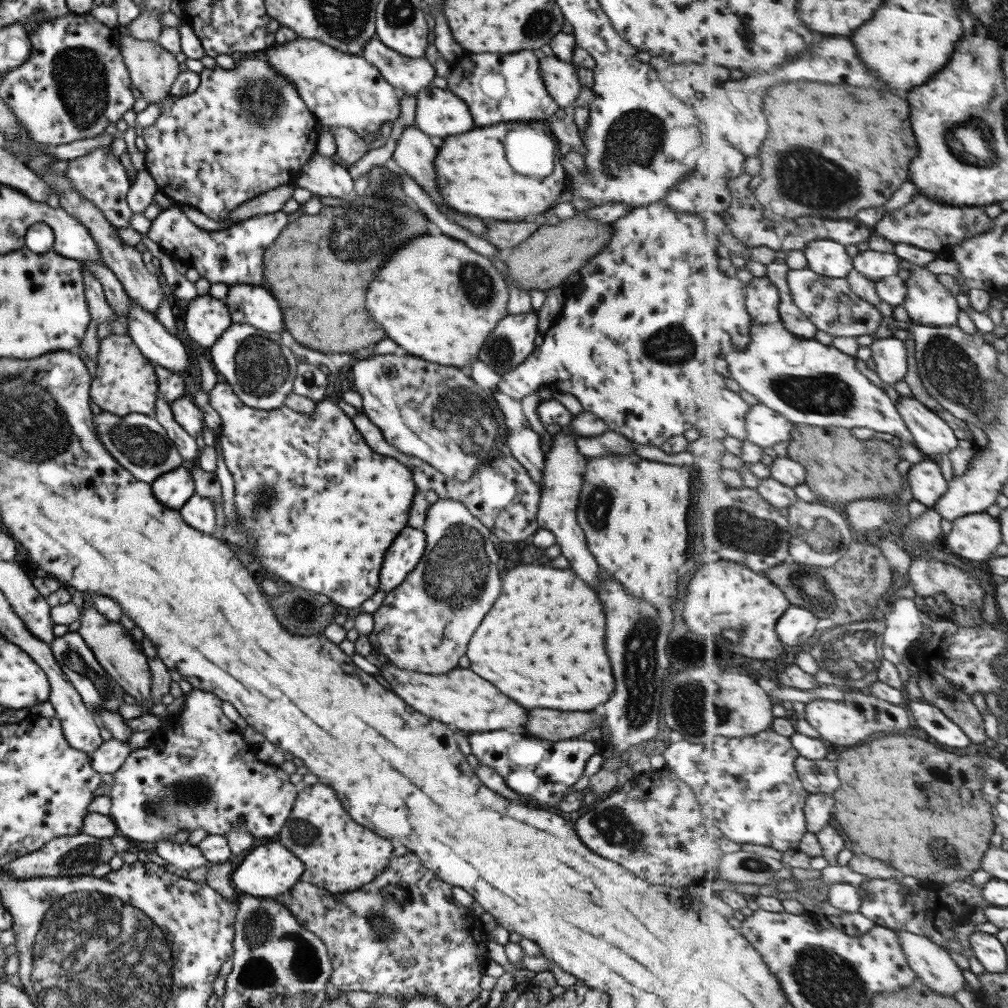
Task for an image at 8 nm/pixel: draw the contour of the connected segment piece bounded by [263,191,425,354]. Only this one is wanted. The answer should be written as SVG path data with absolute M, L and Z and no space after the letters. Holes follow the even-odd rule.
M366 191L362 196L356 195L350 202L350 205L343 207L323 206L317 215L301 214L297 220L289 222L285 229L281 230L277 240L263 253L263 288L269 290L279 302L285 330L289 330L289 334L293 334L299 344L321 354L355 353L355 350L365 348L367 344L379 342L383 338L383 330L373 324L373 320L369 320L369 314L363 308L365 288L373 272L397 244L401 244L409 236L415 236L417 232L425 232L425 218L417 208L413 210L408 205L397 203L397 200L377 198ZM285 318L287 322L293 320L293 324L297 324L289 326Z

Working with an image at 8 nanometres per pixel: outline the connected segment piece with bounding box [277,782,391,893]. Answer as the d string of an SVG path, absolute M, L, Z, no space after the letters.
M319 782L299 787L277 842L303 862L305 870L299 880L330 893L351 892L371 882L383 872L391 856L391 842L355 824L341 808L335 792Z

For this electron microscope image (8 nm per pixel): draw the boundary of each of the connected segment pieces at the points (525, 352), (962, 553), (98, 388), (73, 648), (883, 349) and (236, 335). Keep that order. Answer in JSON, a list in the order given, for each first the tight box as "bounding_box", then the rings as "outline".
[{"bounding_box":[477,309,537,376],"outline":[[[533,309],[524,314],[509,314],[489,332],[477,359],[501,376],[533,353],[536,333],[537,314]]]},{"bounding_box":[946,512,1004,561],"outline":[[[985,512],[961,516],[954,520],[952,530],[946,536],[946,544],[950,550],[964,561],[990,560],[991,554],[997,550],[997,546],[1004,542],[1004,533],[999,524],[998,517],[990,516]]]},{"bounding_box":[88,331,158,416],"outline":[[[114,331],[101,338],[95,356],[95,375],[90,379],[88,395],[101,411],[115,416],[139,413],[152,416],[155,413],[155,391],[158,390],[153,365],[141,355],[131,338],[122,331]]]},{"bounding_box":[49,631,125,714],"outline":[[[67,631],[62,636],[54,637],[49,644],[55,662],[65,673],[67,683],[77,692],[81,703],[91,714],[98,714],[98,711],[107,710],[109,713],[117,713],[121,704],[125,704],[125,692],[115,683],[113,678],[101,668],[89,647],[77,634],[77,631]]]},{"bounding_box":[873,337,909,386],"outline":[[[897,337],[874,339],[873,360],[878,376],[893,386],[899,380],[905,380],[909,372],[909,352],[904,340]]]},{"bounding_box":[209,323,298,410],"outline":[[[231,323],[209,348],[209,358],[213,370],[225,378],[224,382],[231,386],[233,394],[245,406],[259,408],[259,410],[273,410],[283,406],[285,396],[292,391],[293,371],[298,363],[293,352],[288,348],[287,342],[281,338],[281,334],[275,334],[273,338],[269,338],[267,331],[259,330],[249,324]]]}]

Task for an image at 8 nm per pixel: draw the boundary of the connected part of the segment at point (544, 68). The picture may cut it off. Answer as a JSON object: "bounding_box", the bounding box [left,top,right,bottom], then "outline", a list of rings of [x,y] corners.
{"bounding_box":[537,54,581,107],"outline":[[[553,54],[544,55],[537,62],[547,94],[559,107],[570,106],[581,88],[574,65],[555,58]]]}

